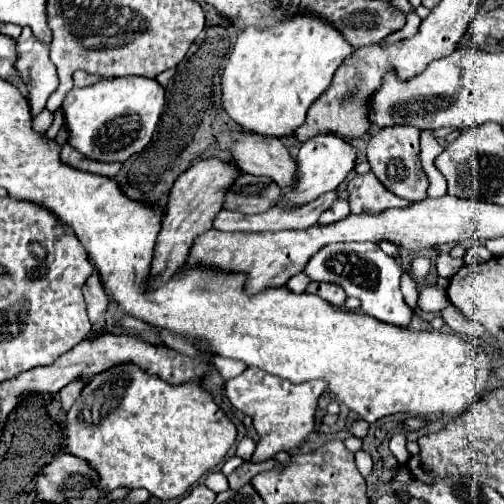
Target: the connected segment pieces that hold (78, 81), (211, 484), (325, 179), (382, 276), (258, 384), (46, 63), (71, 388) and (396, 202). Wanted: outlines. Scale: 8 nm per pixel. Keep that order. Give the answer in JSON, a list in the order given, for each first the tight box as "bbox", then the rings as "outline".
[{"bbox":[74,70,104,86],"outline":[[[76,70],[74,72],[74,86],[90,86],[90,84],[96,84],[104,80],[102,76],[96,76],[96,74],[88,74],[84,70]]]},{"bbox":[204,472,228,492],"outline":[[[210,472],[208,476],[206,476],[206,482],[204,482],[210,490],[214,490],[214,492],[222,492],[222,490],[228,490],[228,480],[226,480],[226,476],[222,474],[222,472]]]},{"bbox":[278,136,356,208],"outline":[[[318,136],[314,140],[308,140],[302,144],[298,156],[296,156],[296,172],[294,182],[282,190],[278,208],[298,208],[302,204],[308,204],[316,200],[320,194],[328,190],[336,190],[338,184],[348,176],[348,172],[354,168],[356,160],[356,148],[348,144],[346,140],[340,140],[338,136]]]},{"bbox":[304,242,412,328],"outline":[[[338,242],[322,246],[306,264],[304,274],[314,282],[334,282],[340,284],[348,296],[362,300],[362,310],[386,324],[408,328],[412,320],[412,310],[400,292],[400,264],[384,254],[374,242]]]},{"bbox":[226,368,326,462],"outline":[[[246,368],[240,376],[226,382],[226,396],[236,410],[242,414],[252,414],[254,428],[260,434],[260,442],[252,456],[254,462],[270,460],[280,450],[296,448],[314,430],[314,414],[320,394],[326,390],[324,380],[310,380],[304,384],[292,384],[284,378],[266,374],[260,368]]]},{"bbox":[16,28,58,116],"outline":[[[28,28],[22,30],[16,52],[16,70],[28,88],[30,112],[32,116],[38,116],[46,108],[48,96],[58,88],[56,66],[50,62],[48,46],[40,44],[40,40],[36,40]]]},{"bbox":[60,382,84,412],"outline":[[[76,382],[76,384],[68,384],[68,388],[60,390],[60,402],[62,402],[62,410],[68,412],[70,406],[76,402],[76,398],[80,396],[80,390],[84,388],[84,384]]]},{"bbox":[348,174,412,214],"outline":[[[358,174],[354,180],[348,184],[348,194],[350,194],[350,208],[354,214],[366,212],[366,214],[376,214],[384,212],[390,208],[406,208],[412,202],[404,200],[390,190],[386,190],[376,176],[370,174]]]}]

